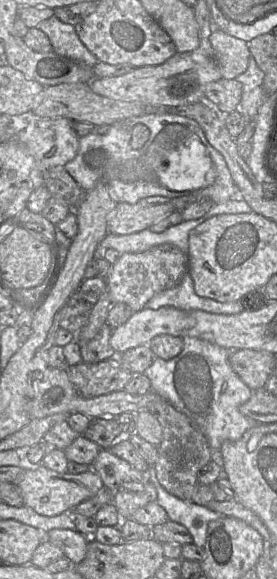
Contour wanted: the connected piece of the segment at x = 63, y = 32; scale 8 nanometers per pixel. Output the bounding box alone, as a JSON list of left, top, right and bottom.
[36,16,99,66]

